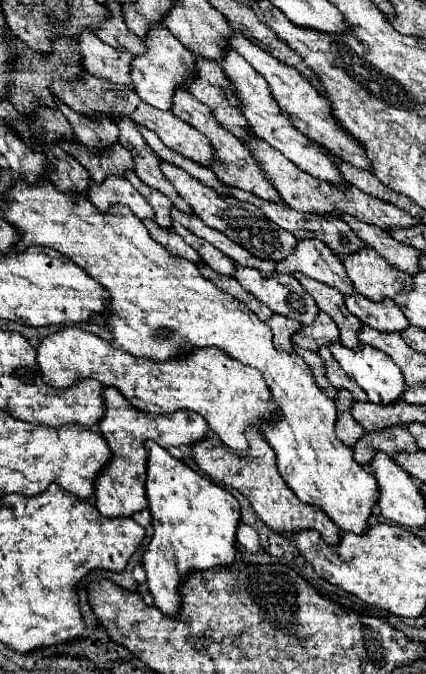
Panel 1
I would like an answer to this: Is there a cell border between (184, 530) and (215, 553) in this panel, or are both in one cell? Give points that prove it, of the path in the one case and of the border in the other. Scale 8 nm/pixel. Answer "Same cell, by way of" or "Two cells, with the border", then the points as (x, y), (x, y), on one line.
Same cell, by way of (201, 540)

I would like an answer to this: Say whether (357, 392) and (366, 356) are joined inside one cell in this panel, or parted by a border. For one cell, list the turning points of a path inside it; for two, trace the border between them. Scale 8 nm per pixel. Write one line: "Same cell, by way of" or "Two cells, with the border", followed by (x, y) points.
Two cells, with the border (328, 346), (332, 356), (341, 365), (343, 371), (365, 391), (369, 402)

